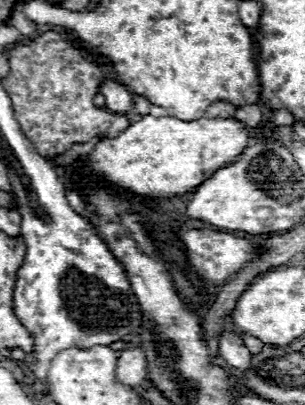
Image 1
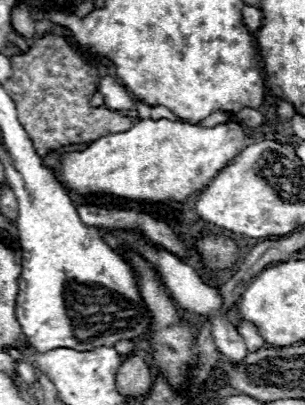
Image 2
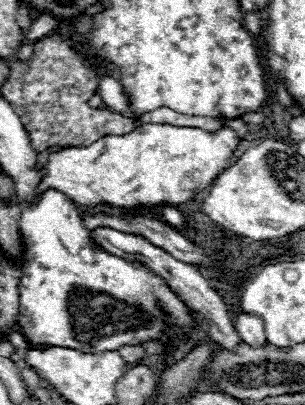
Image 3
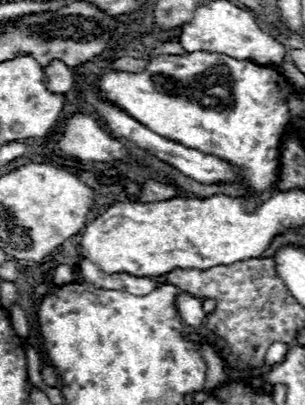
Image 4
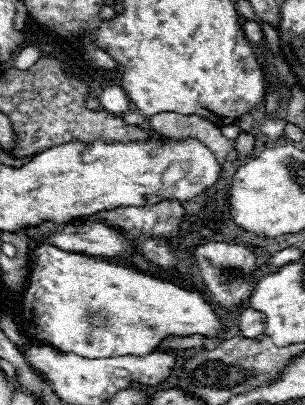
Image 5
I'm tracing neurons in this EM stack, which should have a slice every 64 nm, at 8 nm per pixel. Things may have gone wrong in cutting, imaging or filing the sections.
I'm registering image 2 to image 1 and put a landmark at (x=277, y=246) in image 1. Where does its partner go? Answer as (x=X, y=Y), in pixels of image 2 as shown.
(x=277, y=246)

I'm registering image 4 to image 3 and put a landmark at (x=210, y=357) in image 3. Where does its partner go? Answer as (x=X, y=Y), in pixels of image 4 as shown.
(x=98, y=47)

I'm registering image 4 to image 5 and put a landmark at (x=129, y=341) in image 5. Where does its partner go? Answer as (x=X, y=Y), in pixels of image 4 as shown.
(x=179, y=65)

